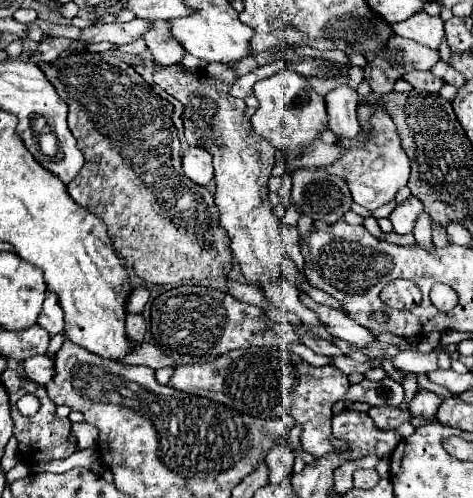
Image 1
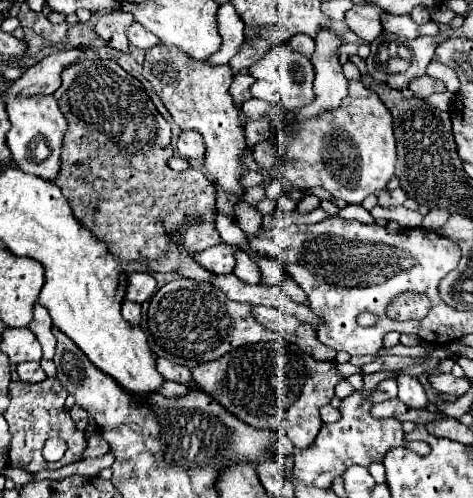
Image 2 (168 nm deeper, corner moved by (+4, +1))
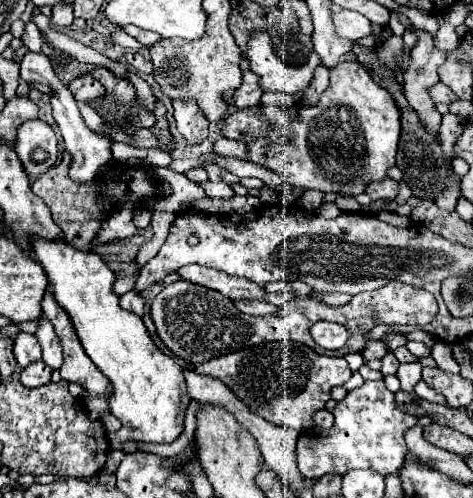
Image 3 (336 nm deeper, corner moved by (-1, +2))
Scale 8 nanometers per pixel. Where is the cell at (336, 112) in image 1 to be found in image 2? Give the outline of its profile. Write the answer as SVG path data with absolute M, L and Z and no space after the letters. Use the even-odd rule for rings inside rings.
M321 30L315 38L315 54L311 56L311 62L315 66L315 102L305 106L297 113L286 114L290 122L301 122L318 117L327 110L335 110L341 106L341 100L347 94L347 78L343 76L341 64L337 60L337 48L343 44L341 38L335 36L331 30Z

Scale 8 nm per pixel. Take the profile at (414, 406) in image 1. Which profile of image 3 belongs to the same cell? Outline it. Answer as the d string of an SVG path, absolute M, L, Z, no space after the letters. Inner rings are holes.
M418 361L416 363L400 363L400 367L396 371L396 377L400 379L402 389L412 391L414 385L420 381L420 371L422 371L422 365Z

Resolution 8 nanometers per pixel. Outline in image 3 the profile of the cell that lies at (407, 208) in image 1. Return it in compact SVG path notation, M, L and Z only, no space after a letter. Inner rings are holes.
M390 177L382 181L372 181L370 185L366 185L366 195L370 195L372 199L396 199L398 183Z

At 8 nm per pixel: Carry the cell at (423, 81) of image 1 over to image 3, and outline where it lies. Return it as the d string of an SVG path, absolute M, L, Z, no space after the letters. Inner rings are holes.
M436 83L432 89L430 89L430 97L434 103L446 103L450 105L452 101L456 101L456 95L452 93L450 87L446 87L444 83Z

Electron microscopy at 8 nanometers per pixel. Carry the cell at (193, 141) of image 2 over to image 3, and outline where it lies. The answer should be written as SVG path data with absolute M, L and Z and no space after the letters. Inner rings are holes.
M174 99L174 119L188 143L202 143L208 137L208 119L194 99Z

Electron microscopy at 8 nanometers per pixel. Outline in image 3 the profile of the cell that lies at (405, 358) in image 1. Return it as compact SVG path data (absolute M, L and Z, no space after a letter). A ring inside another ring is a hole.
M366 381L362 387L348 391L348 395L336 403L334 425L326 431L300 433L296 443L298 469L308 479L318 479L326 473L344 475L350 469L372 469L382 477L396 473L406 457L406 445L402 433L416 425L416 417L398 409L394 393L386 389L384 381Z

